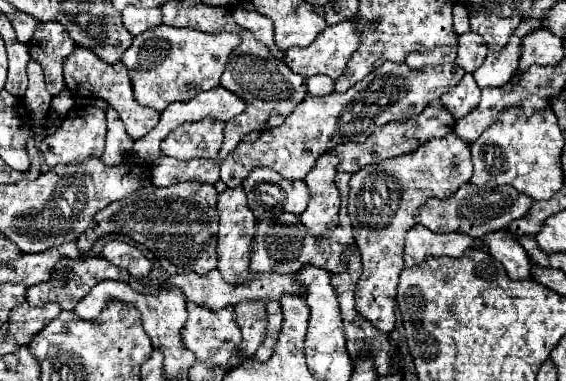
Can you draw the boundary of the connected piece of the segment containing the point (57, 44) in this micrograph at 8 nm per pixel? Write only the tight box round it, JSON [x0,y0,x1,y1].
[29,22,75,96]

